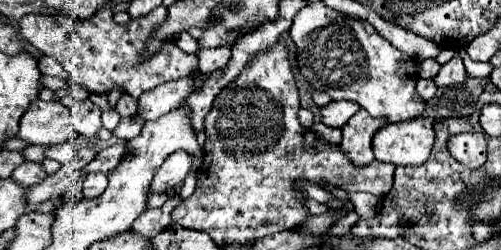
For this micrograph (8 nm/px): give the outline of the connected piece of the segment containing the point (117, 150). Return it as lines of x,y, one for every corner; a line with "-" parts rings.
123,140
117,142
117,144
113,144
113,146
109,146
109,148
105,148
105,150
101,150
101,152
87,164
87,168
81,170
81,178
85,178
85,176
91,174
91,172
103,172
103,174
109,176
109,172
121,164
125,152
127,152
127,146
125,146

